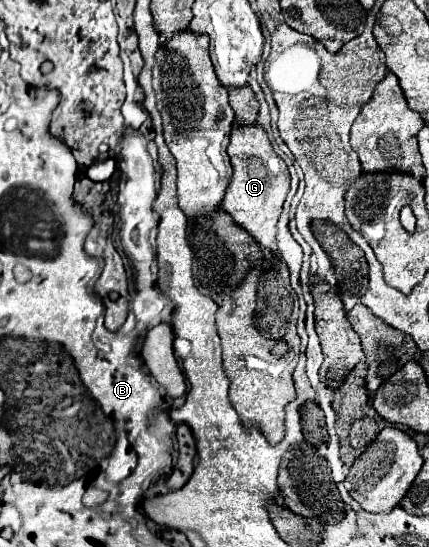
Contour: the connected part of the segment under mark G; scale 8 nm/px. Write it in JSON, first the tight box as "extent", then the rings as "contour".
{"extent":[222,125,290,257],"contour":[[[234,125],[230,133],[228,143],[228,155],[232,161],[232,181],[224,195],[222,209],[230,213],[236,225],[240,225],[248,235],[266,251],[270,251],[274,257],[280,255],[276,247],[276,223],[282,213],[284,199],[290,189],[290,173],[286,163],[276,155],[272,149],[268,135],[260,125],[246,125],[238,127]]]}

